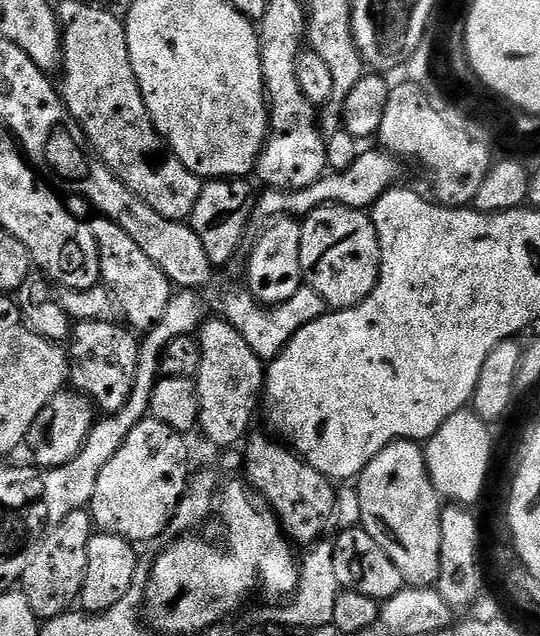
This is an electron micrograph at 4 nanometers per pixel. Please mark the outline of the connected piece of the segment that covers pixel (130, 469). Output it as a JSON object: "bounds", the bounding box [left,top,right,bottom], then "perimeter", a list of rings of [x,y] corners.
{"bounds":[89,418,189,545],"perimeter":[[[153,418],[142,419],[141,422],[125,437],[125,445],[113,453],[109,465],[101,469],[101,477],[97,477],[97,489],[93,489],[93,497],[89,504],[92,524],[99,531],[117,537],[125,537],[136,545],[147,543],[166,532],[171,526],[171,518],[179,507],[183,494],[187,492],[189,470],[187,471],[187,443],[182,434],[169,425]]]}

